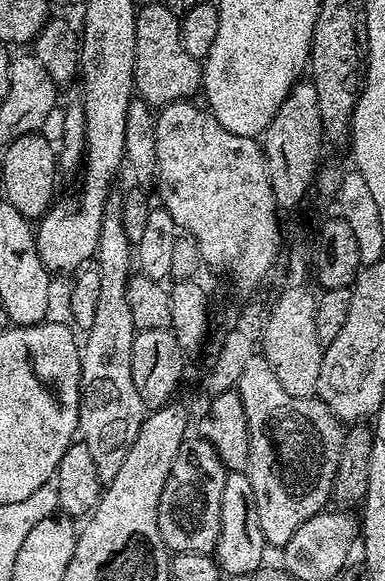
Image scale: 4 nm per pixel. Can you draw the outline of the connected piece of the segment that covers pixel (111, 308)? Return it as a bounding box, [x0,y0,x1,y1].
[77,203,147,483]

